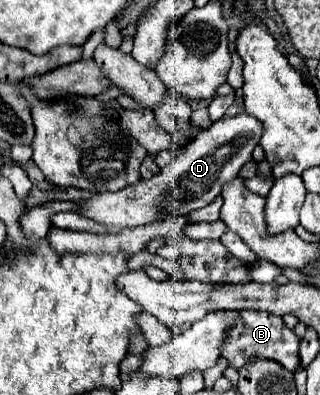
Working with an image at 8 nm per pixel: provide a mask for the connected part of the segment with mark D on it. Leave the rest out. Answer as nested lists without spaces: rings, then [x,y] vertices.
[[[241,112],[237,116],[223,116],[221,120],[213,122],[211,128],[199,132],[171,166],[163,168],[149,180],[139,180],[139,184],[135,186],[127,186],[119,192],[101,192],[87,202],[79,202],[81,214],[105,226],[131,228],[203,208],[221,194],[223,184],[235,180],[239,170],[253,160],[253,150],[259,144],[261,136],[263,122],[255,120],[247,112]]]

